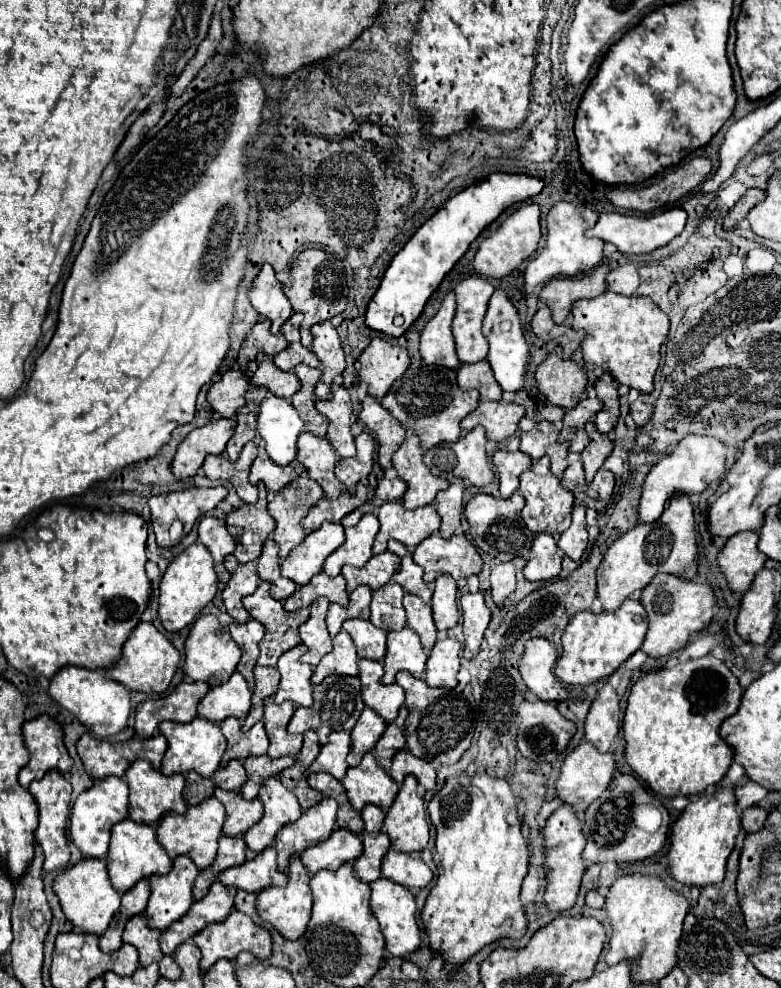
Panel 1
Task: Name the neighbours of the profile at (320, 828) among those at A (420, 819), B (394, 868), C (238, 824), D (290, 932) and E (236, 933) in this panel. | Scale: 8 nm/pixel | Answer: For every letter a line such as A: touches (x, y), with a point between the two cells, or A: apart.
A: apart
B: apart
C: apart
D: touches (288, 861)
E: apart

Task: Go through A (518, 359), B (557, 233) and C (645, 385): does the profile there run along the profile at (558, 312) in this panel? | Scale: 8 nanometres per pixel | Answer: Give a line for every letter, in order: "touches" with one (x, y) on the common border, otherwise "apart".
A: apart
B: touches (574, 275)
C: touches (580, 299)

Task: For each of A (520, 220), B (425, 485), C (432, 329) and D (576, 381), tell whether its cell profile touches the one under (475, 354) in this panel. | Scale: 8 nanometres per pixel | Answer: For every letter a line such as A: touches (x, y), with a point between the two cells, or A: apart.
A: touches (482, 276)
B: apart
C: touches (451, 326)
D: apart

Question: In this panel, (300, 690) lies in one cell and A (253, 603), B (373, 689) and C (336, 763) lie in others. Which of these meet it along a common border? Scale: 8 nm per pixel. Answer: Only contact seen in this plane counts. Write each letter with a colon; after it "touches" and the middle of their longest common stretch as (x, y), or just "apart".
A: touches (277, 660)
B: apart
C: apart

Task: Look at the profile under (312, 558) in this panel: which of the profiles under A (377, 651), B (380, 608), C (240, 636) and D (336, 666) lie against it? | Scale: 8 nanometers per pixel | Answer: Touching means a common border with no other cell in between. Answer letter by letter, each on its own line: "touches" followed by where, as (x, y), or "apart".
A: apart
B: apart
C: apart
D: apart

